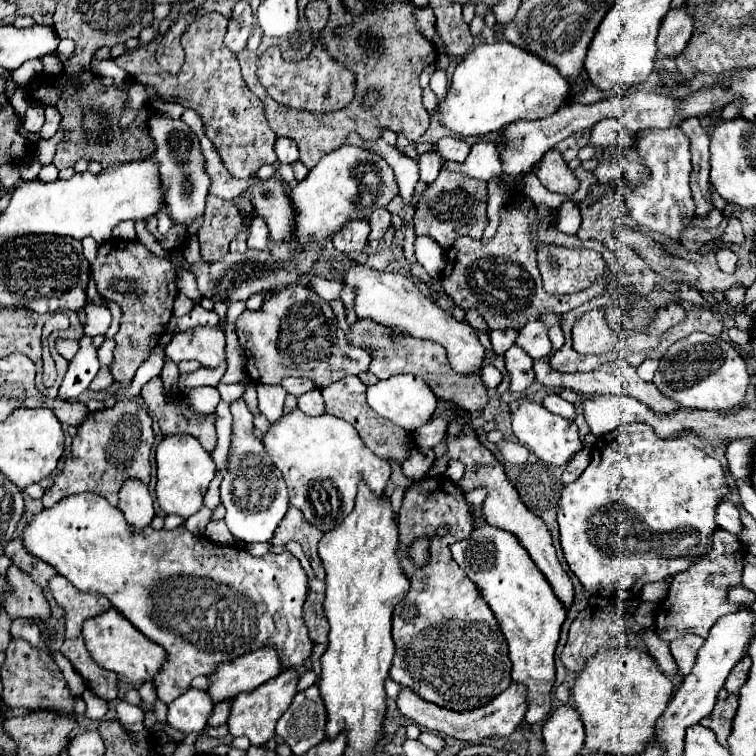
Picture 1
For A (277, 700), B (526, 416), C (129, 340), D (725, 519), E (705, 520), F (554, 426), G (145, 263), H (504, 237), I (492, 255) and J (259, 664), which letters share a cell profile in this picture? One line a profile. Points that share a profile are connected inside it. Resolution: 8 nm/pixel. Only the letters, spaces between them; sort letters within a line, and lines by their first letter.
A
B F
C G
D
E
H I
J

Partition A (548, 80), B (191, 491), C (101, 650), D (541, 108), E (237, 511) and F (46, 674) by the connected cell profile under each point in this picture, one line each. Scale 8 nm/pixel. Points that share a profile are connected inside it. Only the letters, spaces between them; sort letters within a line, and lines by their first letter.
A D
B
C
E
F

